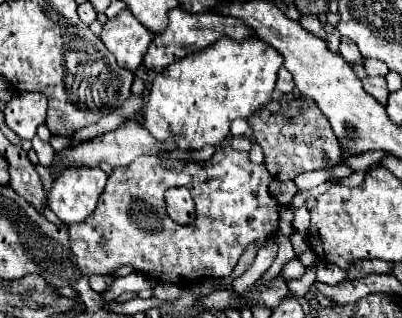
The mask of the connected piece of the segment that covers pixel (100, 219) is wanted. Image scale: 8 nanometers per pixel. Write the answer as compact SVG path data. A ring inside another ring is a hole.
M231 145L217 147L213 157L207 161L139 157L129 167L113 169L95 211L81 225L69 227L71 251L83 275L97 273L115 277L121 267L133 267L135 271L143 271L157 281L177 285L183 285L187 281L195 283L209 277L229 277L237 267L243 251L251 243L269 241L279 229L279 205L267 189L267 183L271 179L271 173L263 165L255 165L249 161L249 153L235 151ZM175 185L185 185L193 195L193 201L197 205L197 217L191 225L179 225L167 215L163 193Z

